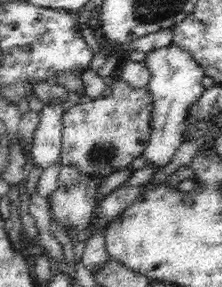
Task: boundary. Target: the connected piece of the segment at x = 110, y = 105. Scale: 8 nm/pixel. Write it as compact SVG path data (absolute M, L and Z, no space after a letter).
M113 81L112 94L86 104L68 107L63 116L60 162L63 166L77 166L80 174L95 176L99 182L115 170L124 170L144 152L152 132L153 99L148 88L130 87L126 81Z

